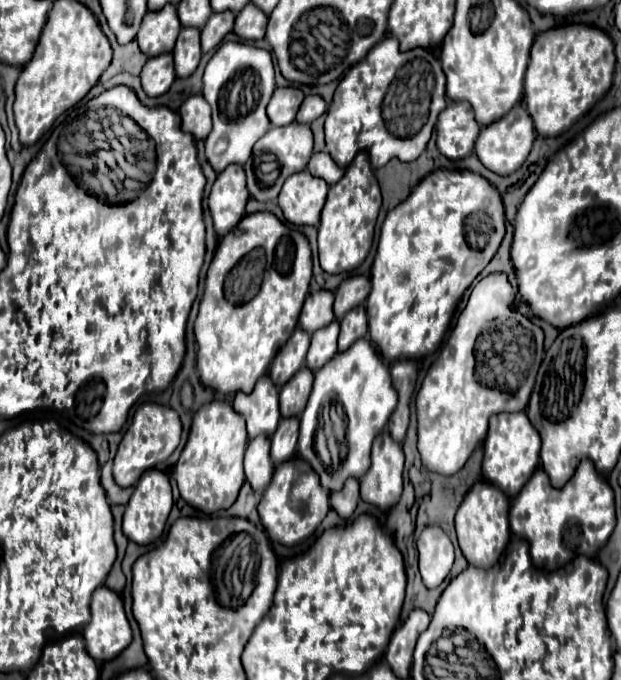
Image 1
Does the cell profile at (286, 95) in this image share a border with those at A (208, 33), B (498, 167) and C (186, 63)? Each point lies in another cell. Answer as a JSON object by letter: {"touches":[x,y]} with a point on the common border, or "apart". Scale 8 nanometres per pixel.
{"A":"apart","B":"apart","C":"apart"}

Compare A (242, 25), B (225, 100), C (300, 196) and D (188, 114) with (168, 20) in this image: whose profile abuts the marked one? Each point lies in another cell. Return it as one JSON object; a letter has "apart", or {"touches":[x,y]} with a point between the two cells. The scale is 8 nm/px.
{"A":"apart","B":"apart","C":"apart","D":"apart"}

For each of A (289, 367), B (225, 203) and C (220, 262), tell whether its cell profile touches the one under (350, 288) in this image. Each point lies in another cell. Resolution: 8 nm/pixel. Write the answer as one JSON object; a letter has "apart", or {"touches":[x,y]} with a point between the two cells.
{"A":"apart","B":"apart","C":"apart"}

